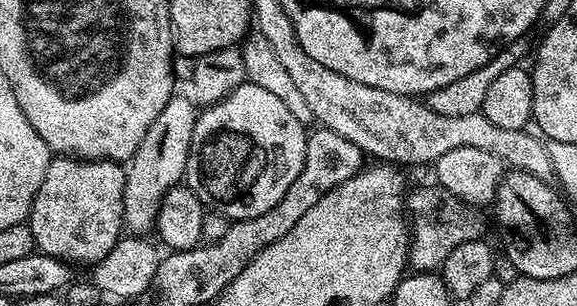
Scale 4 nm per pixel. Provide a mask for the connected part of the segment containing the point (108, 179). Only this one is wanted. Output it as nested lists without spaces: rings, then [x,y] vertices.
[[[59,155],[45,171],[45,179],[31,204],[29,224],[38,252],[61,257],[68,263],[91,261],[98,263],[109,257],[120,238],[124,236],[123,196],[127,170],[120,162],[102,159],[72,159]]]

